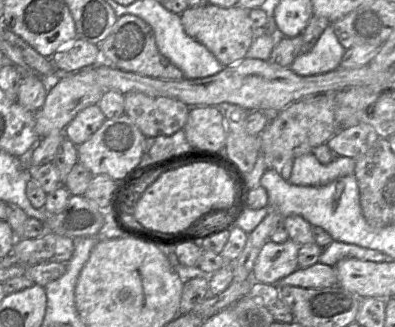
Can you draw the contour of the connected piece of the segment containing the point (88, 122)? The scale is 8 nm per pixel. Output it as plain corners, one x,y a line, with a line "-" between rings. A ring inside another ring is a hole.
97,104
81,110
64,129
64,135
76,146
87,141
104,123
106,117

